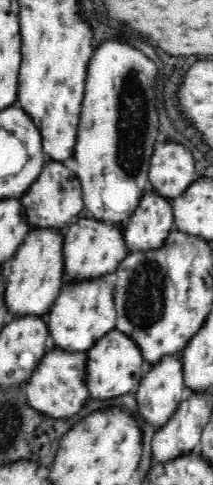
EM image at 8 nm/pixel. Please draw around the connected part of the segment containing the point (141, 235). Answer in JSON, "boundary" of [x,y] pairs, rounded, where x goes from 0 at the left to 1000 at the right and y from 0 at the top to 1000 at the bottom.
{"boundary":[[[690,392],[648,431],[573,472],[592,524],[751,518],[817,472],[793,416]]]}

